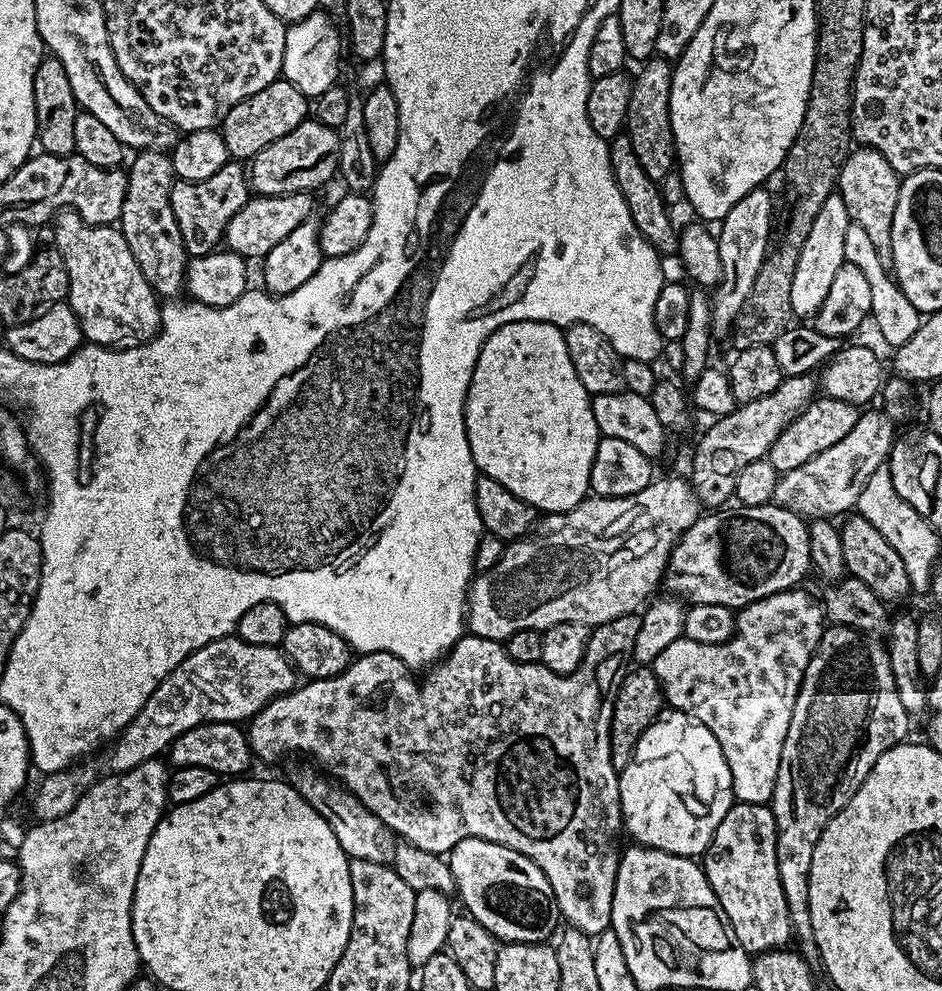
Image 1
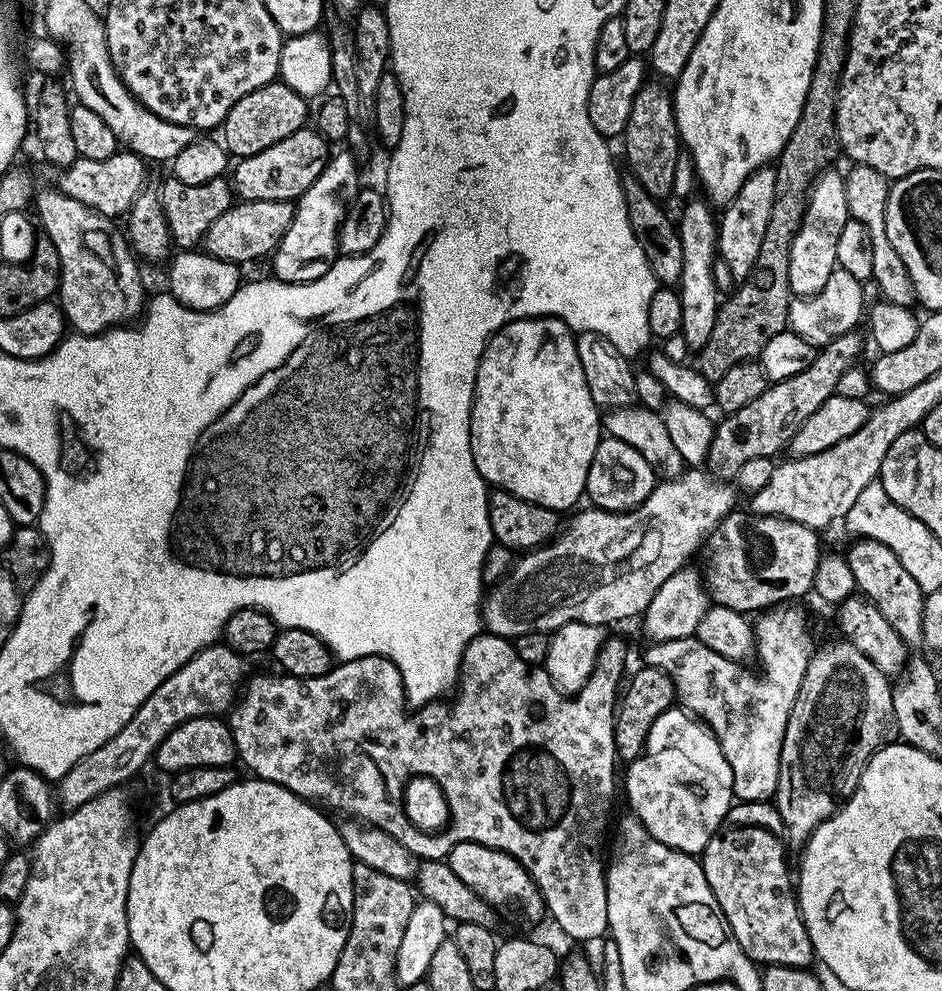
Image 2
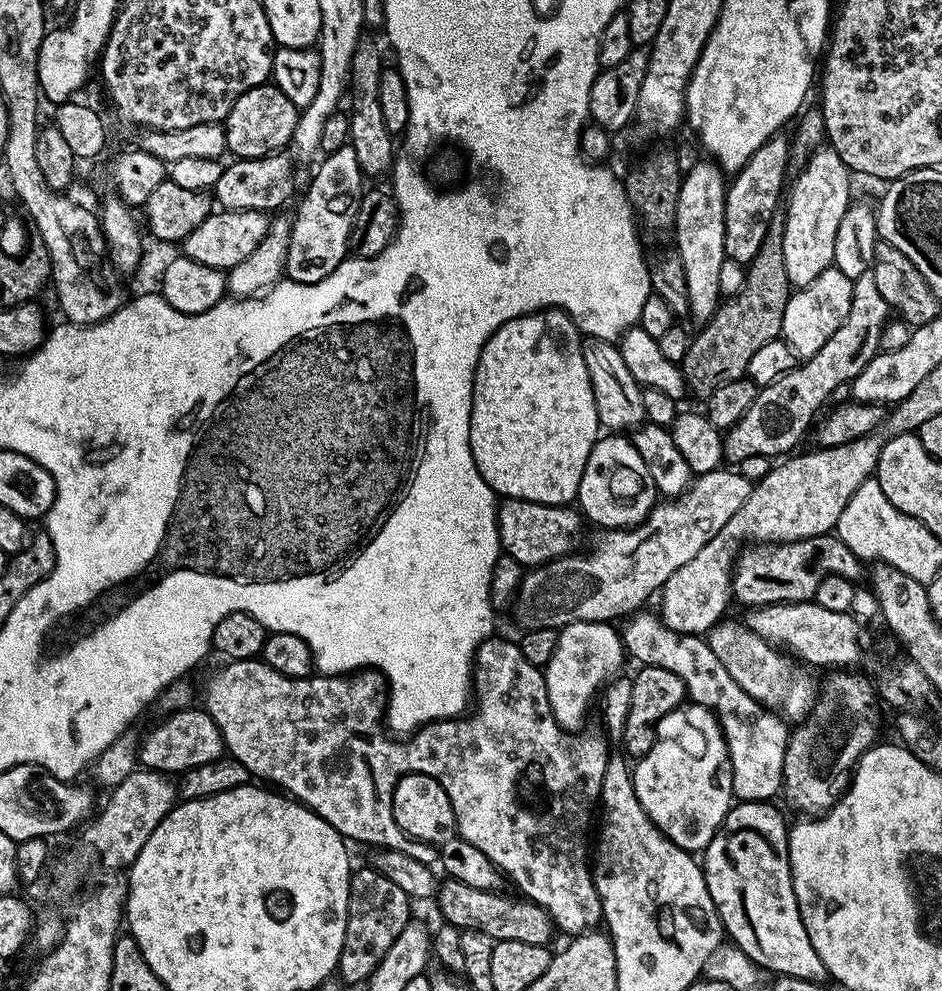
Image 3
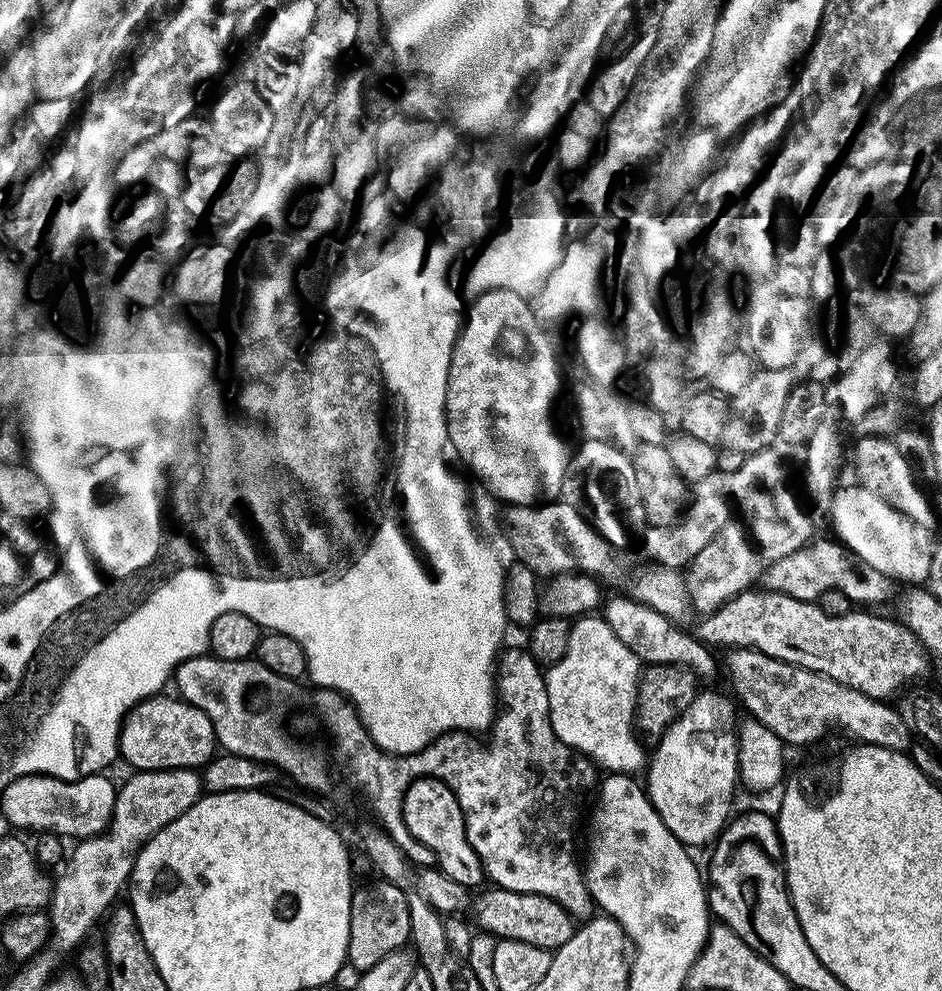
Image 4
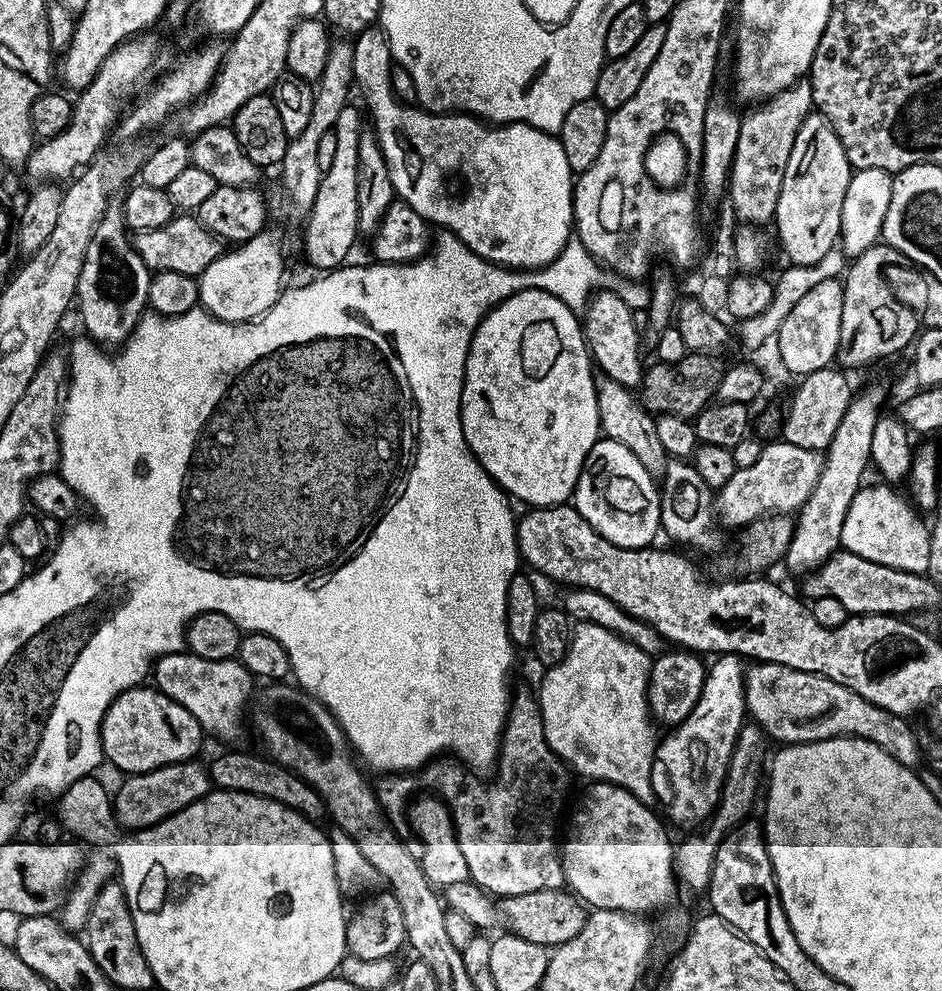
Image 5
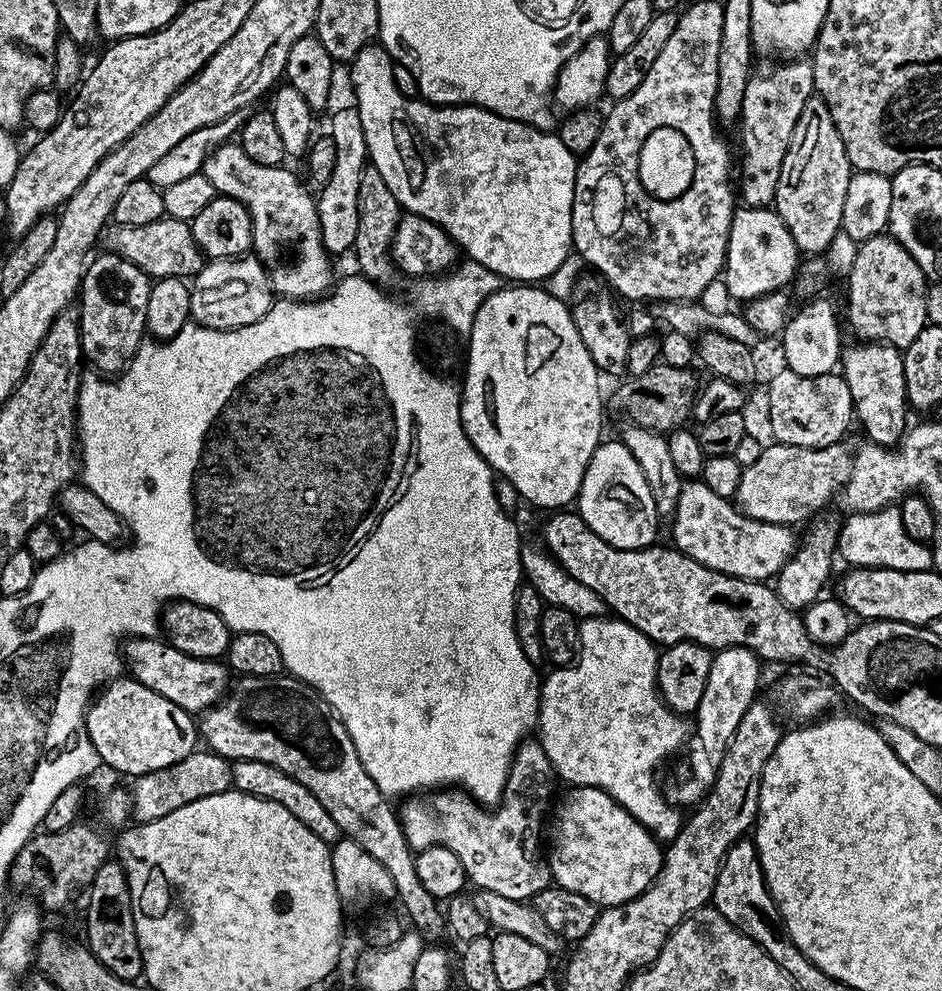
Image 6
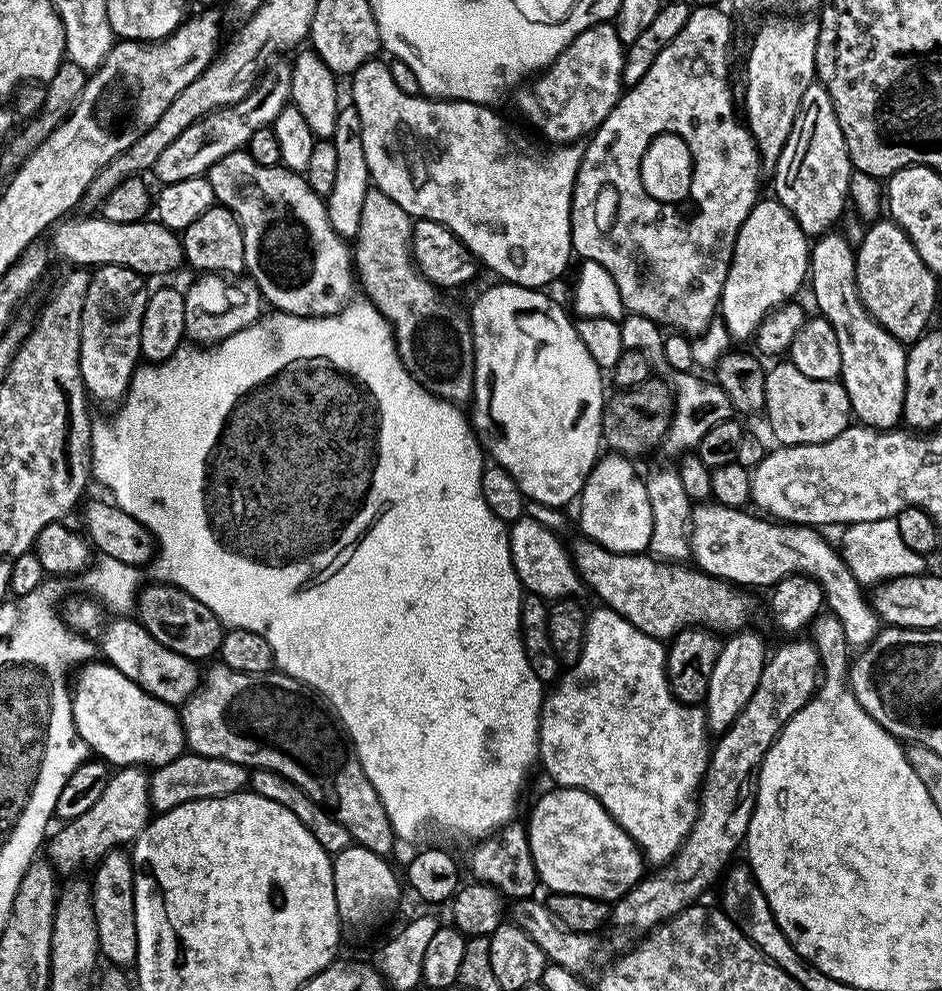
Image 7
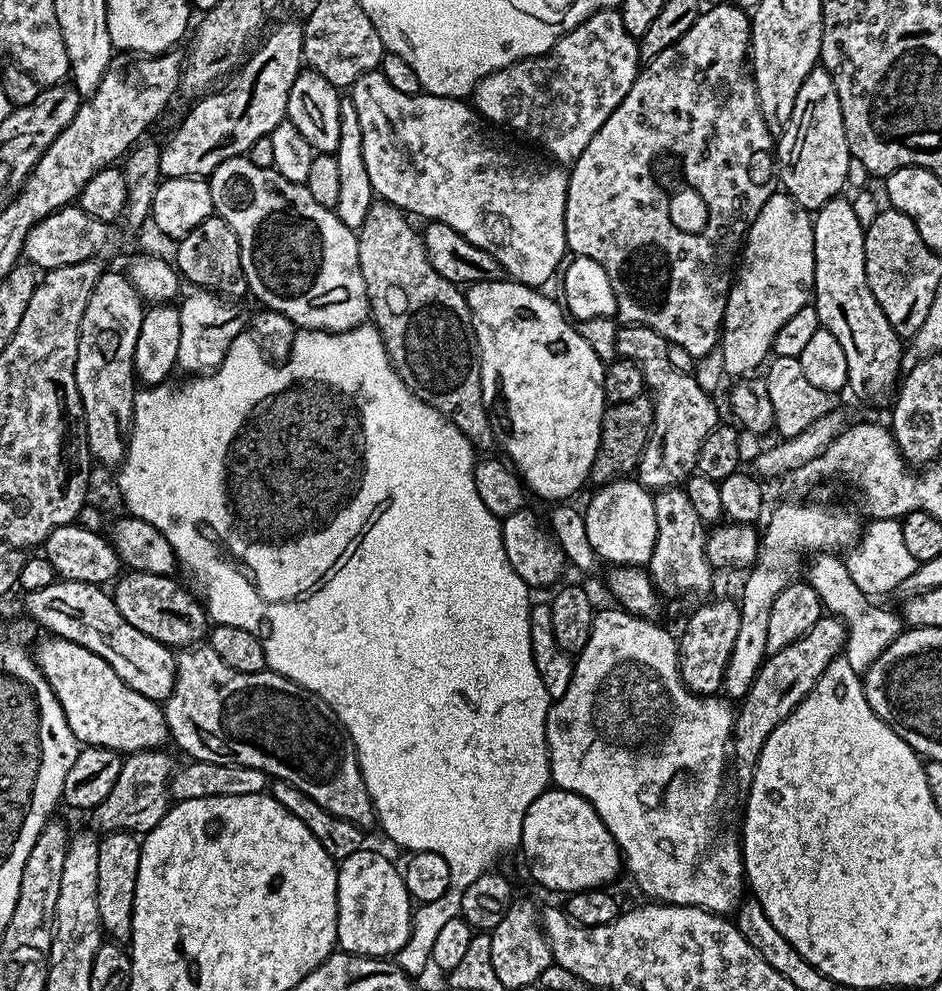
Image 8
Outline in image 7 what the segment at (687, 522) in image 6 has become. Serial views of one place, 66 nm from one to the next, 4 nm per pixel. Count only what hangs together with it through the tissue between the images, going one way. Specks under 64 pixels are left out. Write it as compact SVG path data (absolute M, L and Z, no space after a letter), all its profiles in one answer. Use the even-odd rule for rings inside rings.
M719 502L697 503L692 509L690 553L695 567L708 576L752 590L771 589L787 576L809 576L820 584L827 611L833 612L842 622L849 649L866 647L880 633L882 621L841 553L835 547L832 549L812 526L773 522L763 515L755 515L751 516L744 508L731 508Z

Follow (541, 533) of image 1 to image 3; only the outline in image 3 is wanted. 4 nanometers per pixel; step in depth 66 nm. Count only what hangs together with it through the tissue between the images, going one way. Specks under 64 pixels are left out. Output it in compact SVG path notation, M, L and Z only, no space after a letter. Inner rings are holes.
M738 470L724 471L699 473L682 495L660 502L664 504L657 503L651 514L635 528L601 531L601 536L593 542L589 552L577 550L548 564L529 567L520 579L520 589L516 592L514 601L521 629L559 630L574 622L612 622L615 621L615 616L622 616L626 612L632 614L643 609L647 605L644 603L651 596L653 599L663 588L666 578L670 578L670 574L674 574L678 566L690 562L690 558L694 558L694 554L698 554L698 550L702 550L702 546L706 546L706 542L710 542L710 538L714 538L714 534L718 534L718 530L722 530L722 526L726 526L726 522L730 522L734 514L738 514L742 502L750 498L753 481L747 480Z

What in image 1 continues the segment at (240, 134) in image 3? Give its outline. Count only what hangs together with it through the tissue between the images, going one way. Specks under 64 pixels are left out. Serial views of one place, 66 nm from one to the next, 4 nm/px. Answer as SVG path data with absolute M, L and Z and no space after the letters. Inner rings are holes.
M281 78L270 82L270 86L262 86L258 94L250 94L250 98L242 98L238 106L234 106L225 114L218 131L226 142L229 157L236 162L248 162L258 154L258 150L266 150L270 142L278 142L278 138L290 134L294 126L309 119L309 116L309 97L304 96L302 90L298 90L298 86Z

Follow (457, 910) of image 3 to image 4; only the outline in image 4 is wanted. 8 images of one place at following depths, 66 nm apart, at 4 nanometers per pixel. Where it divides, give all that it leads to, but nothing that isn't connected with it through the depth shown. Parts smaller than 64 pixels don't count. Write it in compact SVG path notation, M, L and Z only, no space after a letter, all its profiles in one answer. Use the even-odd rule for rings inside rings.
M489 887L485 896L475 897L477 929L491 932L493 936L501 940L513 940L514 942L530 942L530 946L538 946L555 950L576 933L578 924L566 909L545 896L538 894L526 894L515 892L505 888Z

